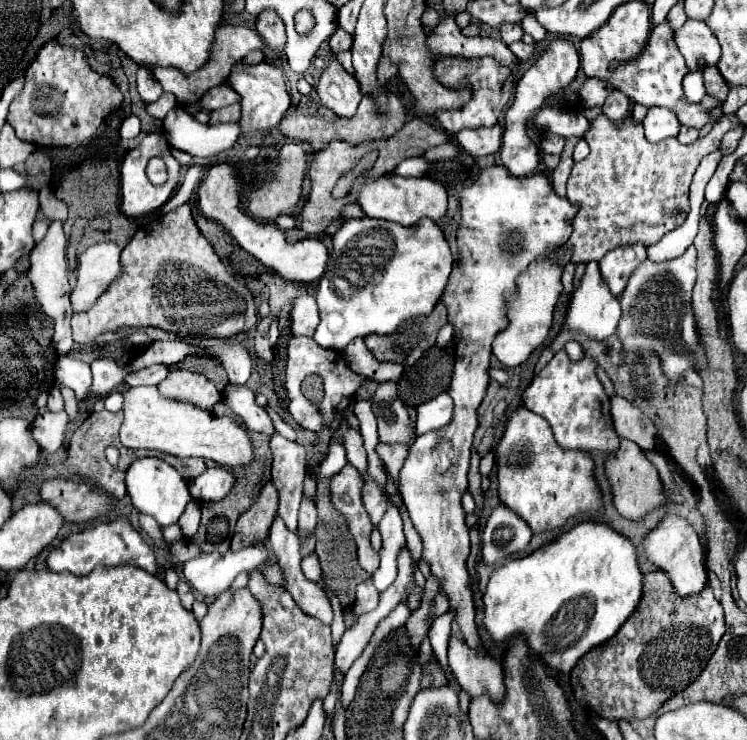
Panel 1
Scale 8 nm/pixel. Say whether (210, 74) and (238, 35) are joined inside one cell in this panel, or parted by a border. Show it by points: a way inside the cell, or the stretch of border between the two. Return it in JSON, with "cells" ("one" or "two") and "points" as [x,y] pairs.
{"cells":"one","points":[[223,57]]}

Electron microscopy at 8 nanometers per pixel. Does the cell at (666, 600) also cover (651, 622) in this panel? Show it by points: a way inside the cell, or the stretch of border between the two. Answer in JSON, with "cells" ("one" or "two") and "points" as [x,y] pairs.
{"cells":"one","points":[[657,610]]}

